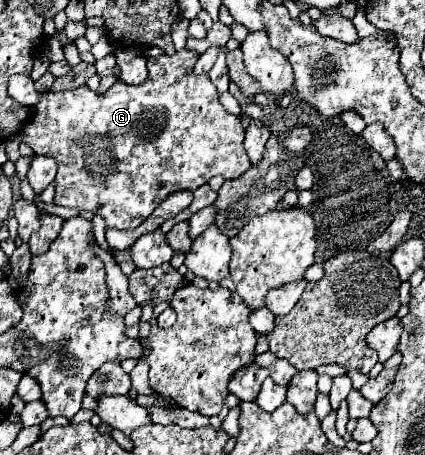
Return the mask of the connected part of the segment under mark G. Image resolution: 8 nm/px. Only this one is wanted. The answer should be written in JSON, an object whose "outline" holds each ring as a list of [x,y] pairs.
{"outline":[[[180,50],[172,56],[158,56],[158,58],[148,58],[148,80],[140,86],[130,86],[122,80],[114,82],[112,88],[108,88],[104,94],[92,92],[88,86],[80,86],[74,90],[66,90],[66,92],[40,92],[40,102],[36,104],[36,116],[28,122],[28,126],[22,128],[20,138],[22,142],[26,142],[36,154],[44,154],[50,156],[58,162],[58,174],[56,174],[56,196],[54,196],[54,204],[58,206],[68,206],[68,208],[78,208],[78,210],[86,210],[92,214],[100,214],[106,222],[106,228],[116,228],[116,230],[130,230],[140,226],[152,212],[154,208],[164,202],[170,194],[178,192],[178,190],[196,190],[198,186],[206,184],[212,176],[222,174],[226,180],[238,178],[242,176],[250,166],[248,166],[248,156],[244,154],[244,128],[240,124],[238,116],[228,114],[222,104],[218,102],[218,92],[216,86],[210,82],[208,76],[194,76],[192,68],[196,64],[198,54],[190,52],[190,50]]]}

